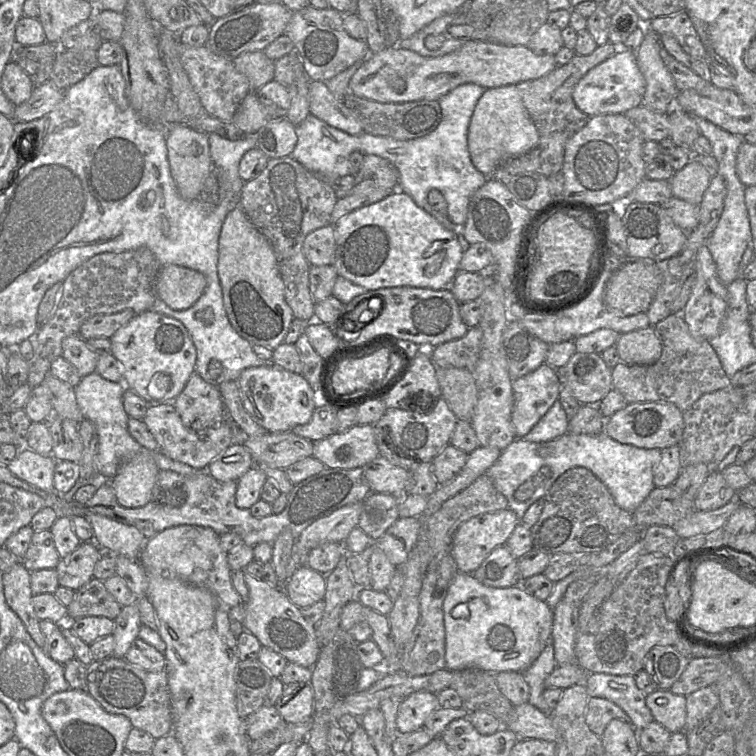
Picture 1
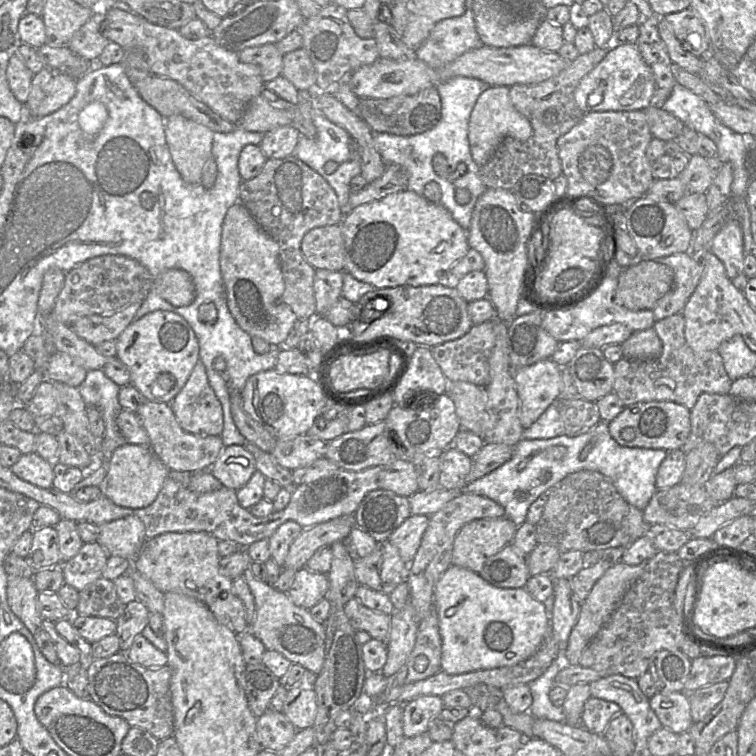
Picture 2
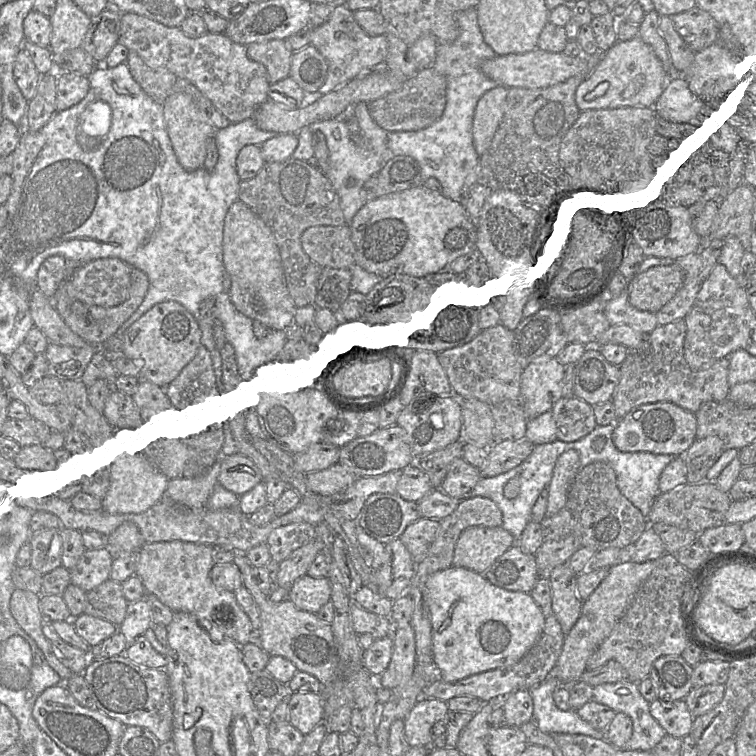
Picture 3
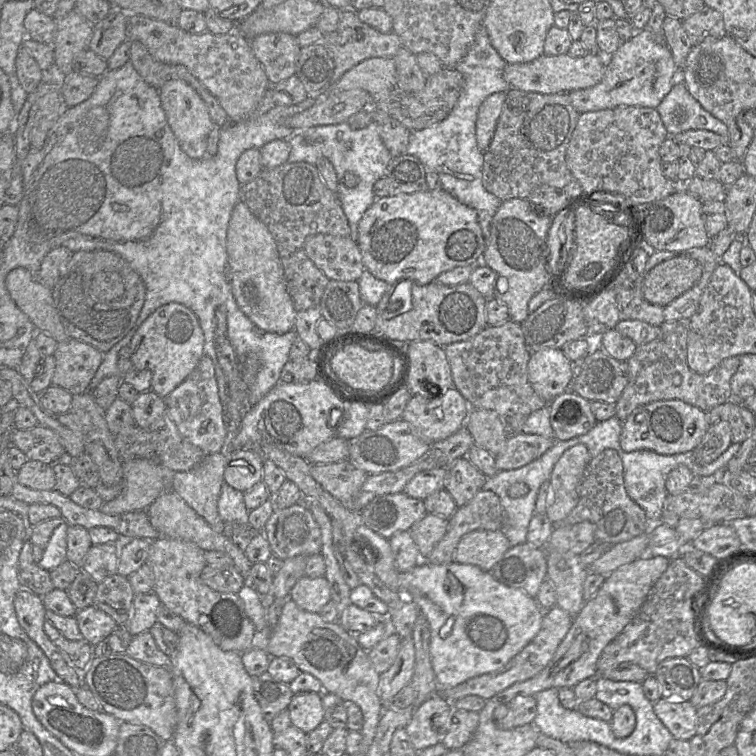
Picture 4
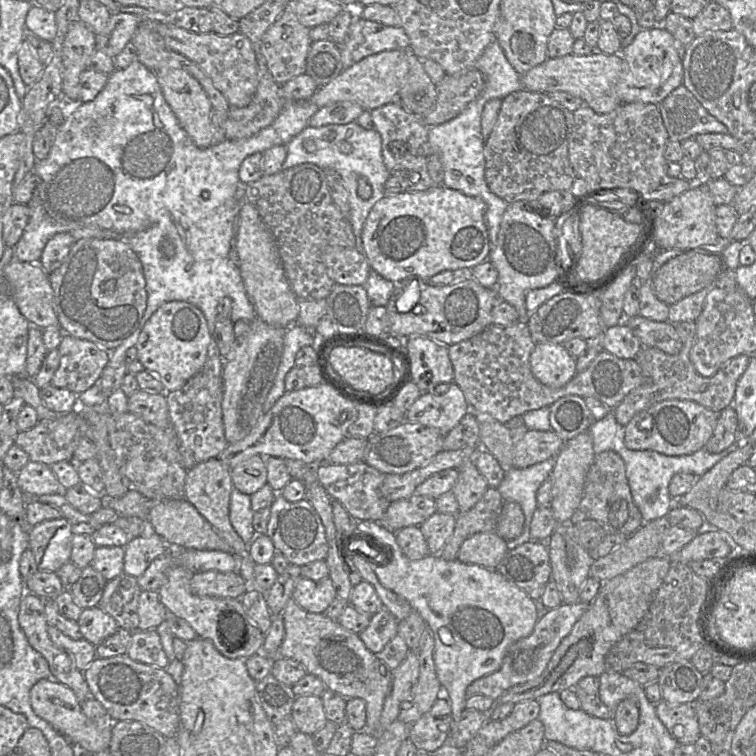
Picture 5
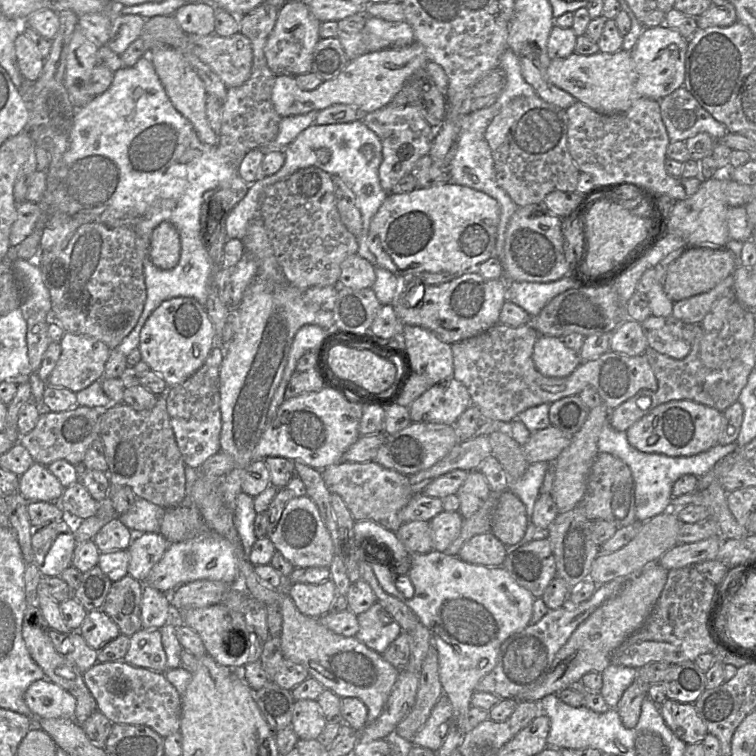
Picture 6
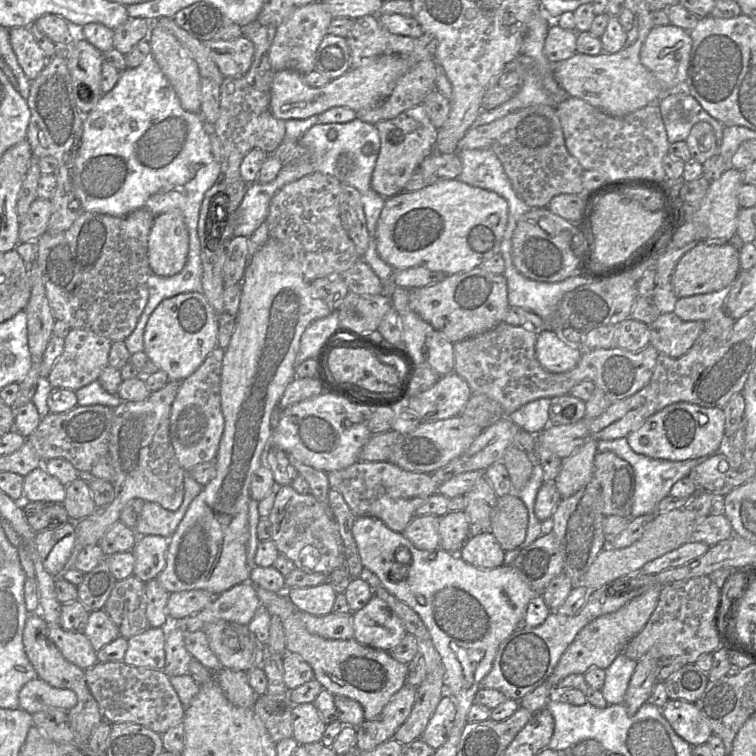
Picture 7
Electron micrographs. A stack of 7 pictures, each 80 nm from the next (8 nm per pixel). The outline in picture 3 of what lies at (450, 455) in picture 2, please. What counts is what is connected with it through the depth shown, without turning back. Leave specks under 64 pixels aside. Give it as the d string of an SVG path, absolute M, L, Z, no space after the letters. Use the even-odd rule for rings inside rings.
M460 456L450 464L440 489L452 498L462 500L469 498L470 491L481 478L480 470Z

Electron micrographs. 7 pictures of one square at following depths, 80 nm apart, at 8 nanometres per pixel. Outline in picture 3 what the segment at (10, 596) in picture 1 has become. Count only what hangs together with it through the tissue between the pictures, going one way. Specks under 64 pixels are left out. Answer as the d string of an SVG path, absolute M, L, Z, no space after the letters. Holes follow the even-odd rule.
M15 588L10 598L10 610L18 625L35 641L49 666L66 681L73 673L63 664L55 647L43 633L43 623L47 620L40 609L40 596L41 593Z

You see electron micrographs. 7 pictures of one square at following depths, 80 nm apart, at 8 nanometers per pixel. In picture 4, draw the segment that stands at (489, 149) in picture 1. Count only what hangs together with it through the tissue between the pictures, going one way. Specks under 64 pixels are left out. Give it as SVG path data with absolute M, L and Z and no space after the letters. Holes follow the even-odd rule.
M495 92L480 105L476 120L476 140L481 151L485 152L493 139L495 128L502 112L506 93Z

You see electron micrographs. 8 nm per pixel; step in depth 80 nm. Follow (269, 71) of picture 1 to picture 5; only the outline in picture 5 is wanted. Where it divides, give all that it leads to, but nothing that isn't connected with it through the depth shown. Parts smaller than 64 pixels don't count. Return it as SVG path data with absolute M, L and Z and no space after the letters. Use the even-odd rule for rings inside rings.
M285 6L278 19L263 34L260 50L268 70L279 85L305 73L312 43L309 29Z

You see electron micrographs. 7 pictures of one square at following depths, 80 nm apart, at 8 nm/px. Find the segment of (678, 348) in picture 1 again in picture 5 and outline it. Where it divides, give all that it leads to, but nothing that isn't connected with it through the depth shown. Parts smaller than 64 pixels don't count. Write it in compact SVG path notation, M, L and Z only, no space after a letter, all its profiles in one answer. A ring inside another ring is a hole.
M678 322L674 325L682 340L679 353L670 355L656 347L642 347L636 355L635 360L645 378L643 384L630 391L613 409L617 422L622 426L625 427L638 412L665 400L691 400L716 413L733 405L737 382L747 369L752 355L738 355L728 360L713 376L703 377L690 360L690 351L696 338L695 322Z

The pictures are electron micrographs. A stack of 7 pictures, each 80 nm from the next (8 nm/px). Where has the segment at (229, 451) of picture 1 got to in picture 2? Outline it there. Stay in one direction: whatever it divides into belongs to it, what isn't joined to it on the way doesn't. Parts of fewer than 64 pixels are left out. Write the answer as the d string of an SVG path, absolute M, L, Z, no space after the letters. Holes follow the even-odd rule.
M245 445L224 447L208 470L224 487L236 491L257 471L254 456Z

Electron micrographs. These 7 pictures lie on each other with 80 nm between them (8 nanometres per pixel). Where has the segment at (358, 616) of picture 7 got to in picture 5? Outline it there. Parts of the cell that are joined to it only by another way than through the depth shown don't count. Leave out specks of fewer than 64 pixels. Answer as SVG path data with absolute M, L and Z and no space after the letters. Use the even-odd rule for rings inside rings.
M381 608L370 617L369 625L359 633L367 649L376 654L398 634L398 620L386 609Z

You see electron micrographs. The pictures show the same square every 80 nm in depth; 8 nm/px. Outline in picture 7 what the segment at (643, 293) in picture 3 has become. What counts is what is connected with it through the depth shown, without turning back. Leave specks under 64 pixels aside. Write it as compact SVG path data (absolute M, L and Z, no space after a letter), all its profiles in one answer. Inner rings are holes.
M713 239L700 241L697 246L685 253L678 261L671 277L673 291L678 299L686 296L719 291L731 285L737 278L741 270L739 251L733 245L715 245L710 243L711 240Z

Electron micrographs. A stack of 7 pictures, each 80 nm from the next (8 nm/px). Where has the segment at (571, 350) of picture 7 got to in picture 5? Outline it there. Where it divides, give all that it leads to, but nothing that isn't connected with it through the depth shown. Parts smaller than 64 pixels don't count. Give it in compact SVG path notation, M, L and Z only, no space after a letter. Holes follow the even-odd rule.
M536 344L530 355L535 378L551 388L566 385L576 374L576 358L562 344Z

